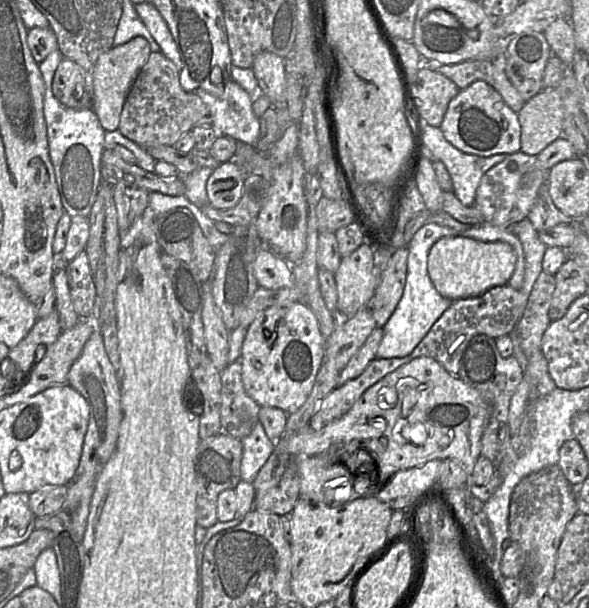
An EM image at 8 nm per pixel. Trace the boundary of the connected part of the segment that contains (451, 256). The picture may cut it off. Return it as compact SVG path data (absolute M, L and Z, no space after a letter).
M444 237L430 249L427 268L438 293L452 301L477 297L487 290L508 283L517 257L512 246L503 241L482 242L466 237Z

